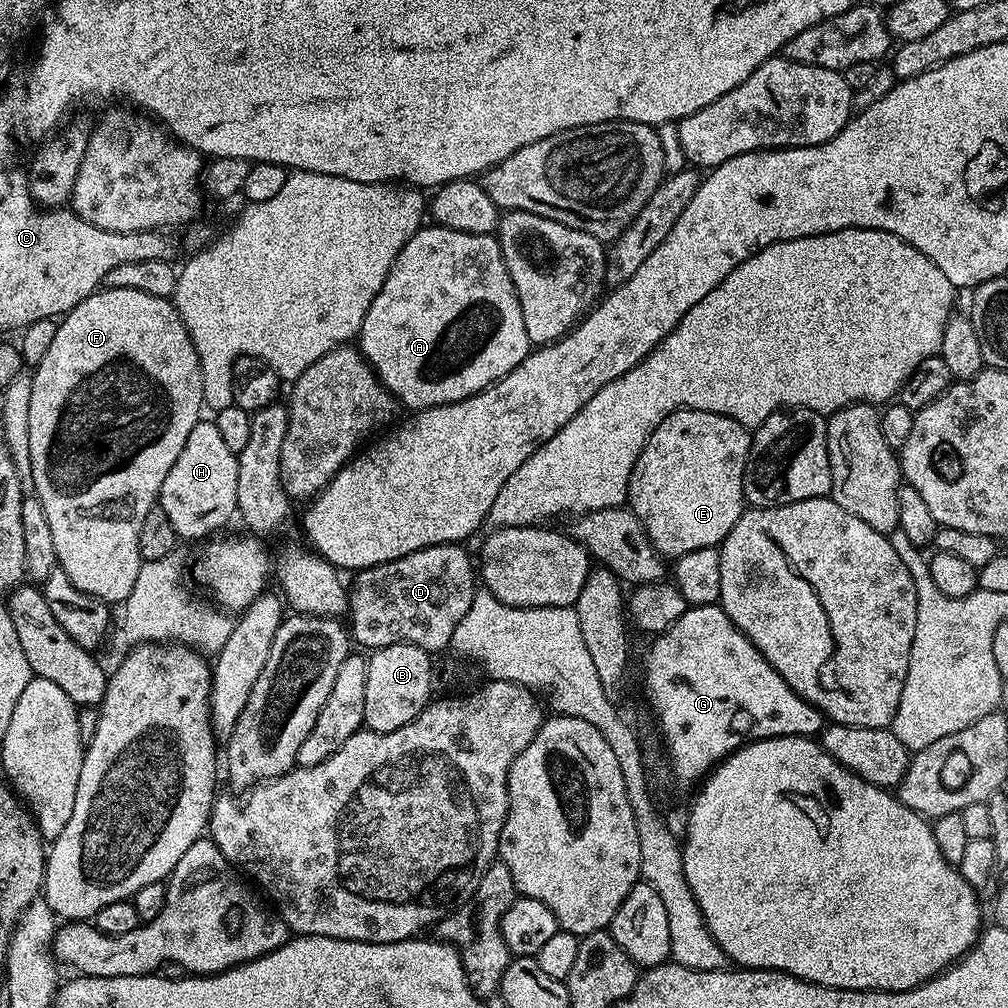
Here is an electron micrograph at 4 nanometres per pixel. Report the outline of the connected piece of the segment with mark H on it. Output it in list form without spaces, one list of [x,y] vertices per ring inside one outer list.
[[[202,418],[190,430],[178,462],[170,466],[166,482],[160,487],[158,507],[166,510],[173,524],[177,537],[188,540],[200,540],[211,537],[231,516],[237,515],[236,499],[238,498],[238,462],[237,453],[226,446],[218,426],[208,418]]]

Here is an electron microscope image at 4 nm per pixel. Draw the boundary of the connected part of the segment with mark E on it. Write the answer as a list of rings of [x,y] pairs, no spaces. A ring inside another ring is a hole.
[[[680,408],[650,434],[628,479],[627,507],[642,522],[650,542],[665,558],[690,554],[690,550],[717,547],[730,534],[734,522],[746,510],[744,471],[752,445],[749,429],[734,418],[706,410]]]

